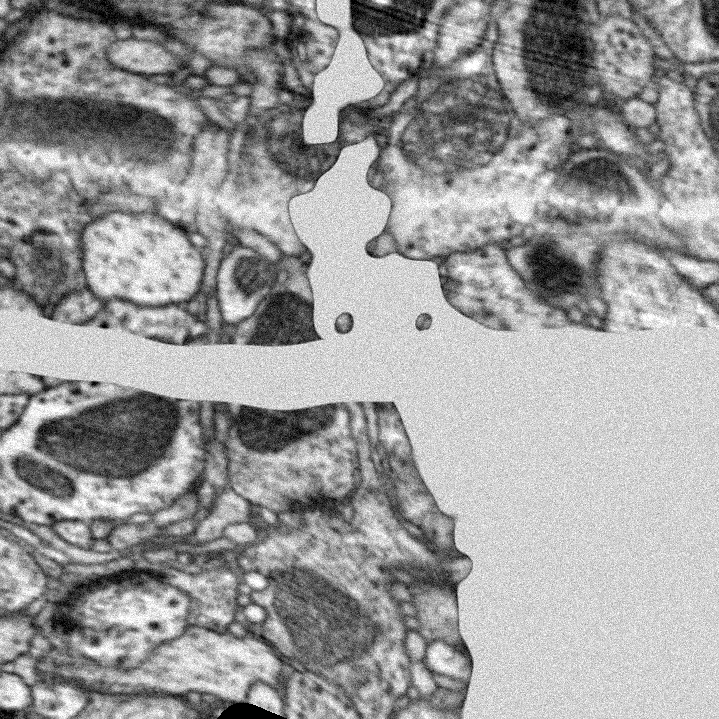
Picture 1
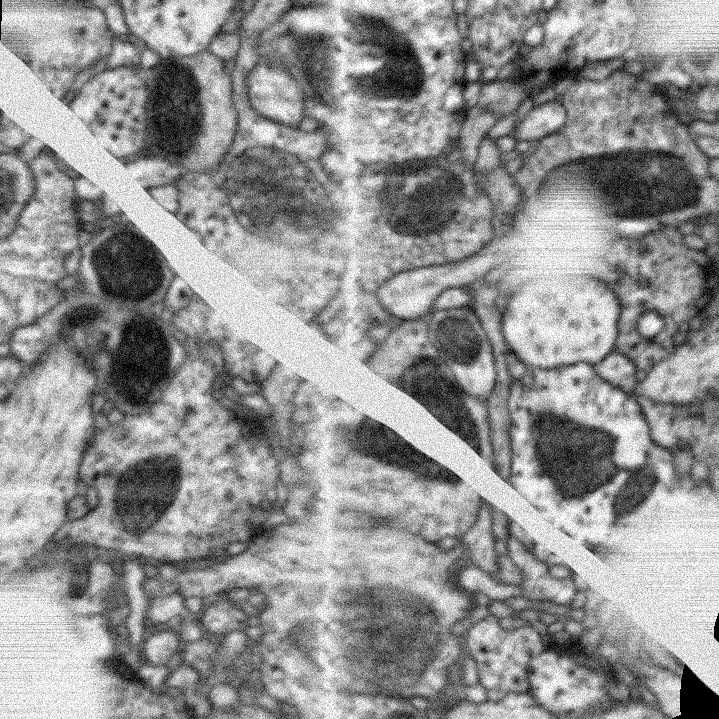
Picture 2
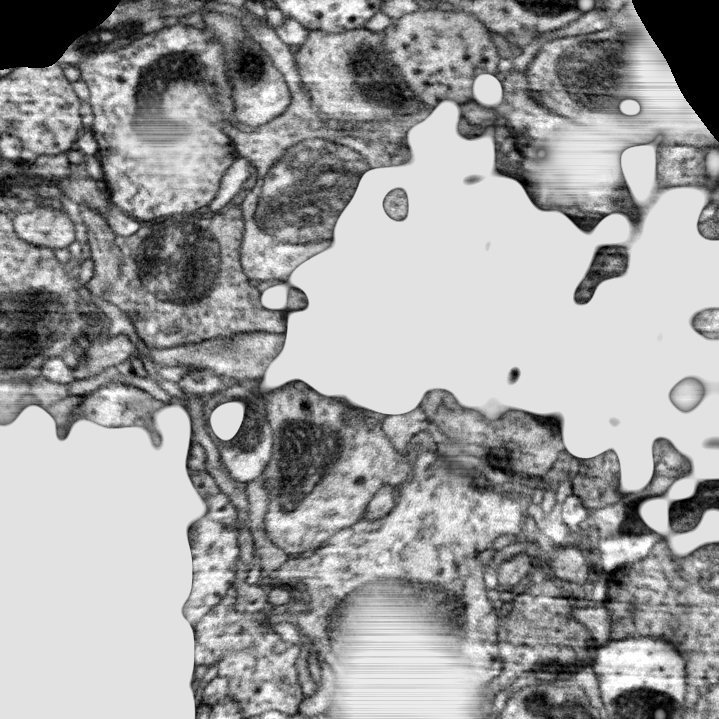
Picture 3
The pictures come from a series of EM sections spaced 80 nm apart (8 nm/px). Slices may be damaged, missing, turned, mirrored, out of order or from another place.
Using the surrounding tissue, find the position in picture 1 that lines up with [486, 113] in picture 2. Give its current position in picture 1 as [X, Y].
[247, 39]

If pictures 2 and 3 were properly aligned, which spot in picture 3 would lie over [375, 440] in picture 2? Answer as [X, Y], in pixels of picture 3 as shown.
[338, 438]

